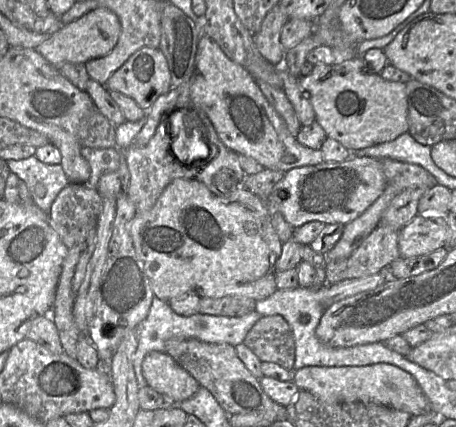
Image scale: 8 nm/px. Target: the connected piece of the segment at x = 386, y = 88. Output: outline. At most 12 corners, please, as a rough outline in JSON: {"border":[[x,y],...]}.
{"border":[[362,57],[299,78],[316,121],[348,150],[408,132],[406,84]]}

